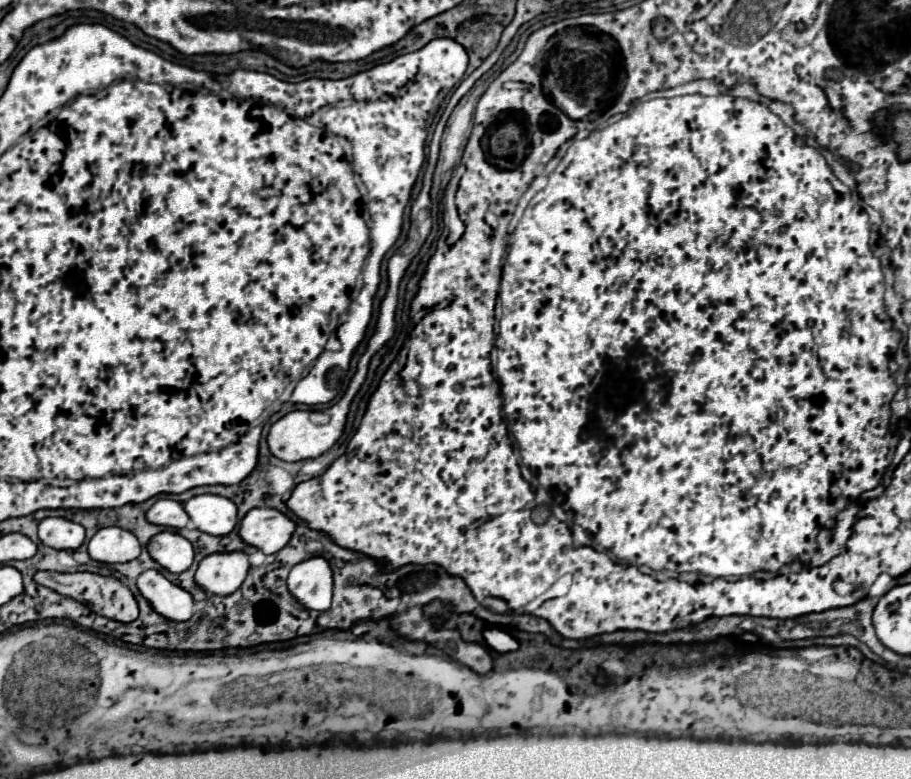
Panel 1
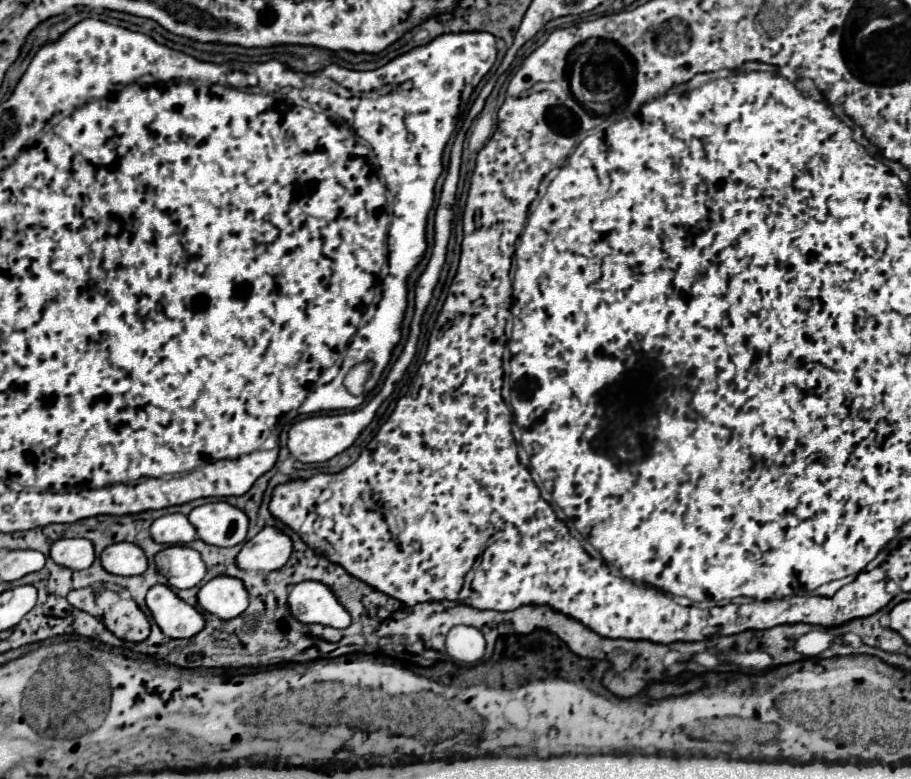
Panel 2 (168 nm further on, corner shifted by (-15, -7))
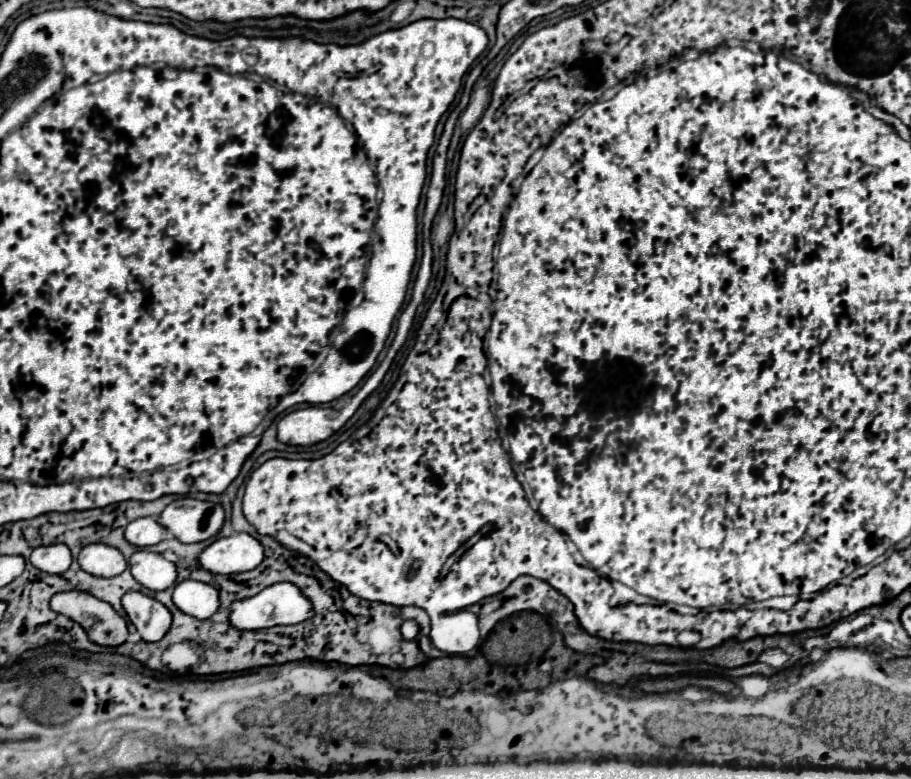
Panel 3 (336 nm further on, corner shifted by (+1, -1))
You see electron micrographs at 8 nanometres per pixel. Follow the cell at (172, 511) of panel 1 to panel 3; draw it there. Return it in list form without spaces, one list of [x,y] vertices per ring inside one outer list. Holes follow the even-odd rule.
[[[144,516],[144,518],[130,522],[124,536],[130,544],[146,548],[146,546],[154,546],[154,544],[162,542],[168,536],[168,530],[156,518]]]

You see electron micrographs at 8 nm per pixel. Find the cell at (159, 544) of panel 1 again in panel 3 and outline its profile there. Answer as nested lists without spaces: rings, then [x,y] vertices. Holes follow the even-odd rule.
[[[138,550],[130,558],[130,570],[134,578],[150,590],[166,590],[174,586],[178,576],[174,562],[170,562],[164,554],[148,550]]]

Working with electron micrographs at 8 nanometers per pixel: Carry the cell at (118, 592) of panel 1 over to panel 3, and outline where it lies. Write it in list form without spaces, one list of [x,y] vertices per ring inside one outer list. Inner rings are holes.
[[[58,592],[50,600],[50,608],[76,620],[88,632],[88,638],[100,646],[120,646],[128,638],[126,620],[108,602],[88,592]]]

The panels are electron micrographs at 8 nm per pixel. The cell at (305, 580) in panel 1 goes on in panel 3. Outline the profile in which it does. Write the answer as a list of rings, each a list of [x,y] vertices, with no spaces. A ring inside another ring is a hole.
[[[292,582],[272,584],[272,586],[264,588],[260,594],[248,598],[248,600],[238,600],[228,610],[230,624],[240,628],[240,630],[262,630],[262,628],[270,628],[270,626],[276,626],[276,624],[298,624],[298,622],[310,620],[314,614],[316,612],[314,612],[312,602]]]

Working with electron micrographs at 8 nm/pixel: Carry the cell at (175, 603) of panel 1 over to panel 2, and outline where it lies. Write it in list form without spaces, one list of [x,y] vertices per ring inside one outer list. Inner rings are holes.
[[[156,584],[146,594],[146,606],[152,612],[154,622],[168,638],[192,638],[204,628],[202,614],[180,600],[168,586]]]

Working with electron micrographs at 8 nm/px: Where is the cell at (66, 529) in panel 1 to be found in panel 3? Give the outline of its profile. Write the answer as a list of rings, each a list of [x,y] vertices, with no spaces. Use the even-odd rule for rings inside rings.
[[[50,544],[50,546],[38,546],[32,550],[30,562],[48,574],[60,574],[66,572],[72,564],[72,554],[66,544]]]

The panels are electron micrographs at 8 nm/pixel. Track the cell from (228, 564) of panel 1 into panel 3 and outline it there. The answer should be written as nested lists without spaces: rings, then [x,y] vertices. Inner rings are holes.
[[[184,580],[176,584],[172,600],[184,614],[190,614],[198,620],[208,620],[220,608],[218,588],[196,580]]]

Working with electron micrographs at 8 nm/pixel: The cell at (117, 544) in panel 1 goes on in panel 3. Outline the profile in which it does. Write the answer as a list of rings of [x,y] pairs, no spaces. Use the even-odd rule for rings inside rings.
[[[88,544],[82,548],[78,556],[78,564],[82,570],[94,576],[118,576],[126,570],[126,560],[118,548],[112,548],[108,544]]]

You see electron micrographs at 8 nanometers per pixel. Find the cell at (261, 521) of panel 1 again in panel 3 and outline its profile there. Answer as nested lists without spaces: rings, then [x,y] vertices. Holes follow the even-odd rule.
[[[246,532],[218,538],[200,554],[200,564],[212,574],[248,572],[254,570],[262,560],[264,546]]]

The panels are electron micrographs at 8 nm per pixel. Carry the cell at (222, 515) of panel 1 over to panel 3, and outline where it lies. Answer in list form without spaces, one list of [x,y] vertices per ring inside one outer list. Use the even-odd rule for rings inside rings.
[[[178,498],[156,518],[180,542],[202,542],[216,536],[224,524],[224,508],[220,504]]]

